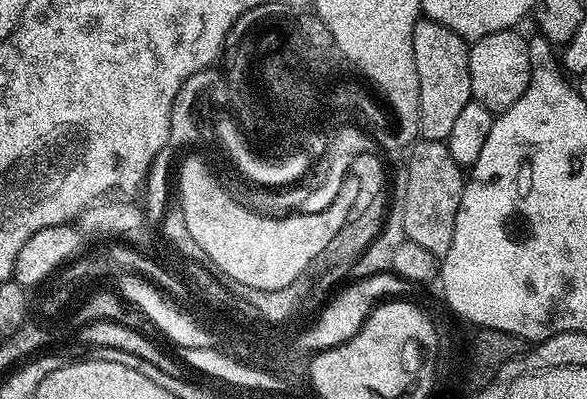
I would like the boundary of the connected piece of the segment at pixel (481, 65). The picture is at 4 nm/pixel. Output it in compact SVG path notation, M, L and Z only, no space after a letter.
M518 30L494 32L493 35L483 36L469 48L469 83L471 95L476 102L480 101L491 115L504 113L525 91L531 82L533 66L529 47L526 41L518 34Z

